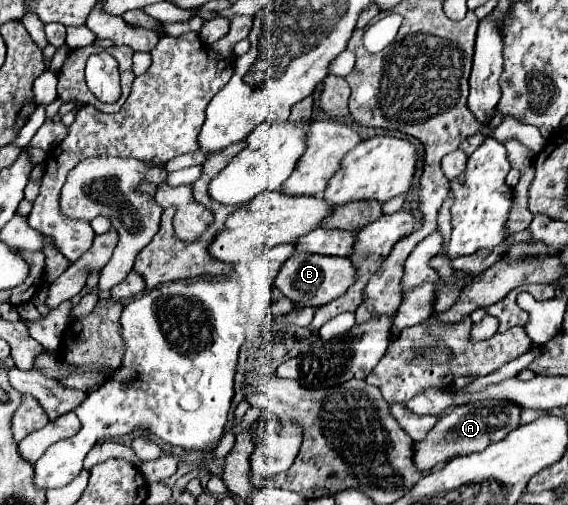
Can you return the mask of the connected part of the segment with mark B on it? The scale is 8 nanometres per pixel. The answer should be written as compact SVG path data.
M294 250L292 256L280 266L276 286L290 300L296 300L296 308L304 306L322 306L330 300L342 296L358 280L358 266L348 256L322 256L322 254L304 254Z

